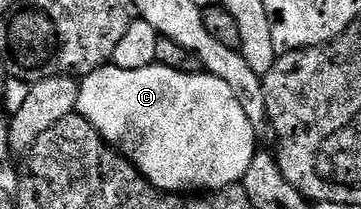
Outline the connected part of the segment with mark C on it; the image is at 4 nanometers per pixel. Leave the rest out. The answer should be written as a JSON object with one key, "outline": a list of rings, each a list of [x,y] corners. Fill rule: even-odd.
{"outline":[[[107,64],[98,70],[93,70],[92,73],[81,79],[78,87],[77,113],[87,118],[92,124],[92,128],[96,128],[96,132],[100,132],[100,136],[108,145],[114,147],[119,154],[124,155],[156,189],[163,192],[217,192],[225,190],[228,186],[241,183],[244,172],[248,172],[248,164],[252,164],[256,153],[256,147],[254,147],[256,135],[248,116],[244,116],[244,108],[240,108],[240,100],[236,100],[236,92],[232,92],[232,88],[228,88],[228,84],[224,84],[224,80],[205,72],[185,74],[157,64],[139,70],[129,70]]]}

